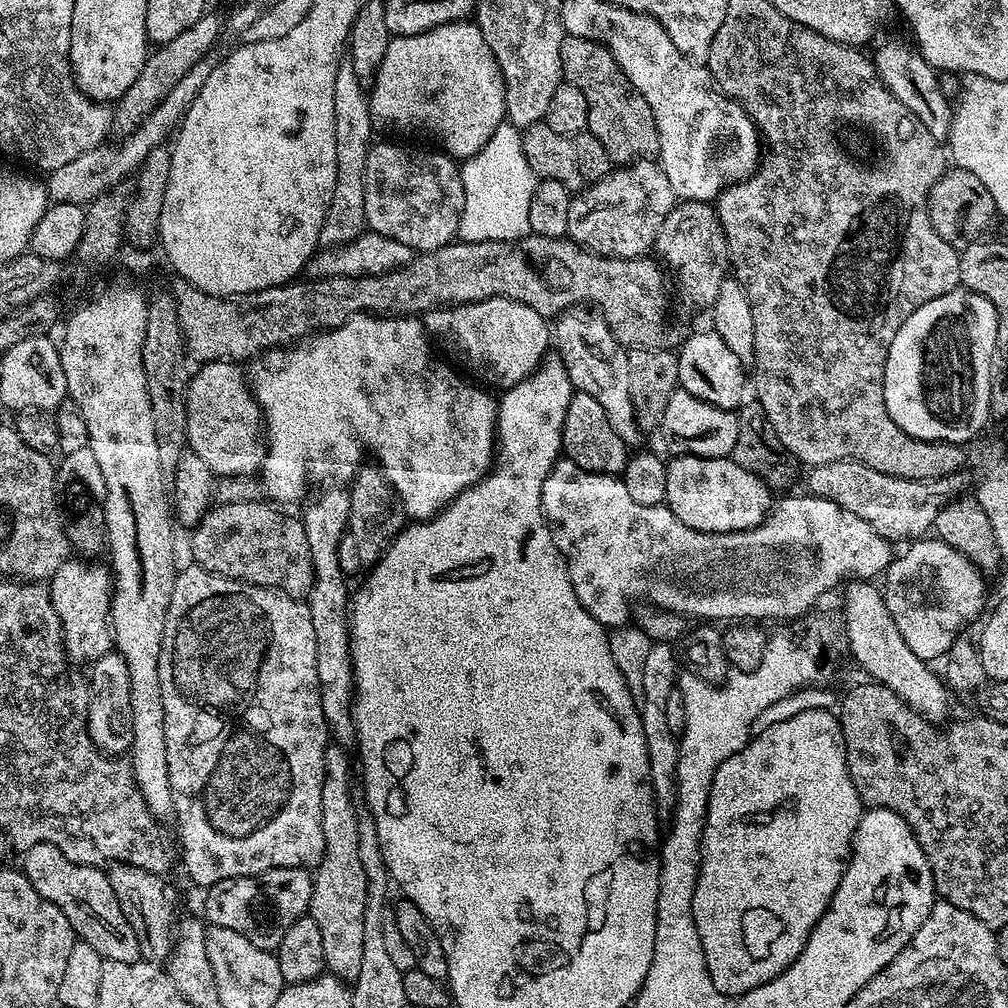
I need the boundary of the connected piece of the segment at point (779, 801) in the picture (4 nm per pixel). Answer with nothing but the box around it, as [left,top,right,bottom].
[694,710,861,998]

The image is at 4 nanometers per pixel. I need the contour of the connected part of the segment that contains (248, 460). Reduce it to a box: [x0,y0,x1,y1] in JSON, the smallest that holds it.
[184,360,266,477]

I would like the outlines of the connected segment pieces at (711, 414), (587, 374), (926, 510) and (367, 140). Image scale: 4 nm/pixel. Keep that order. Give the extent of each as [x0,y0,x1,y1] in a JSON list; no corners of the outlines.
[[658,387,739,457],[554,310,642,447],[807,460,972,542],[320,62,374,246]]

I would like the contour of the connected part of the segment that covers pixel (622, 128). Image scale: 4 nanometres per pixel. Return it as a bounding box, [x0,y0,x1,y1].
[562,35,660,166]

